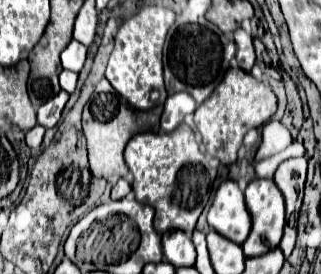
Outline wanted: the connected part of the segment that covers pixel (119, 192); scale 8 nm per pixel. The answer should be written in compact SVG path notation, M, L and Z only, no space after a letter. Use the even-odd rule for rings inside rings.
M119 179L112 188L110 197L112 200L119 200L125 197L131 191L131 184L125 179Z

